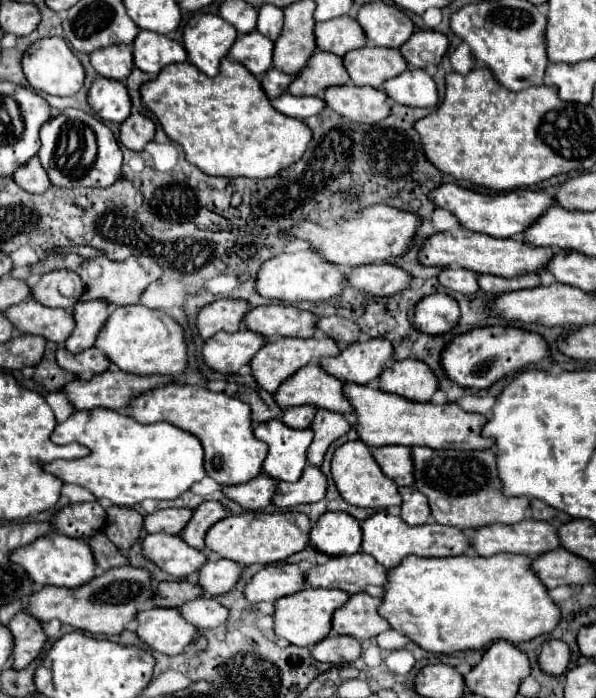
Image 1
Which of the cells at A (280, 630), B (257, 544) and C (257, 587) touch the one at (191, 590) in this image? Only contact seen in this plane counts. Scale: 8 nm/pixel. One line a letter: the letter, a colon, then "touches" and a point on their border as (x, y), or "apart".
A: apart
B: apart
C: apart

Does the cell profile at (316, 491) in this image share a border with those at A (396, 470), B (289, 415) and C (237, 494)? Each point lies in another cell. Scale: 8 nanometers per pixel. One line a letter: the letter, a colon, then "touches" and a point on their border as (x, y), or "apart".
A: apart
B: apart
C: touches (274, 492)

